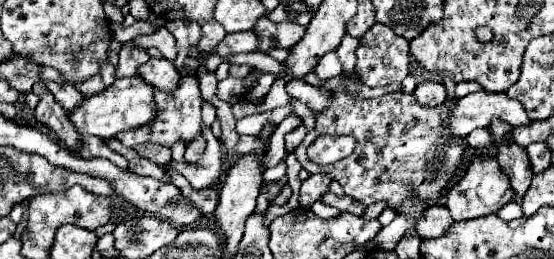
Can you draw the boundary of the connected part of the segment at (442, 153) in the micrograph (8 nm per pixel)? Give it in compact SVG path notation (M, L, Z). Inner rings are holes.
M337 90L331 96L331 106L317 114L317 128L307 132L303 142L295 148L295 156L307 172L329 174L343 186L347 196L363 202L365 206L385 200L389 208L397 210L411 196L419 196L431 204L449 186L463 154L469 150L465 140L457 142L445 130L445 122L449 120L455 102L457 98L429 108L421 106L411 94L385 94L383 98L357 100L343 90ZM323 134L355 136L357 146L343 162L327 166L313 164L307 158L307 148Z

